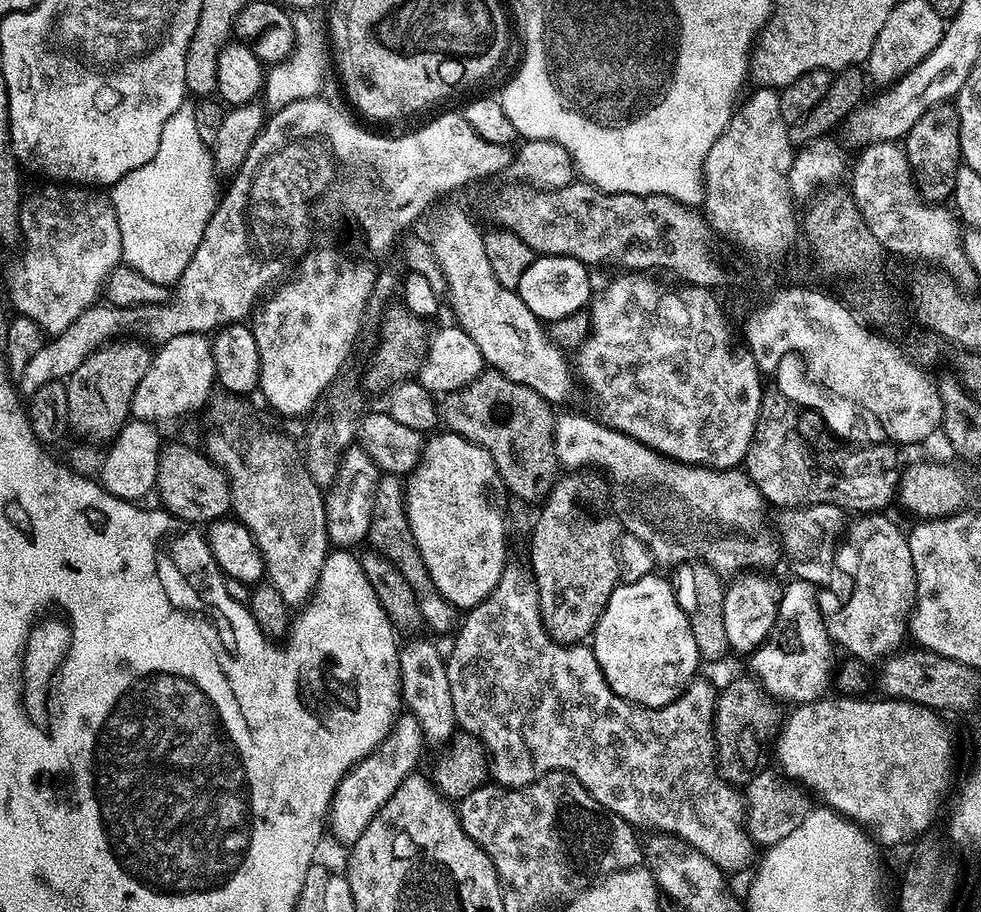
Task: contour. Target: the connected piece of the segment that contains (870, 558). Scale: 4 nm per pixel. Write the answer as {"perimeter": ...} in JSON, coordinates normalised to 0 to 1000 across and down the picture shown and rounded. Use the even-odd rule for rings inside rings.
{"perimeter":[[[892,561],[874,567],[874,571],[865,576],[859,594],[851,606],[850,618],[852,614],[855,625],[869,638],[865,656],[857,659],[846,647],[838,649],[834,656],[845,697],[858,713],[860,711],[864,714],[861,716],[885,728],[891,728],[895,721],[904,723],[922,708],[919,706],[923,700],[925,702],[928,689],[927,678],[934,661],[935,632],[925,587],[901,565],[903,564]]]}

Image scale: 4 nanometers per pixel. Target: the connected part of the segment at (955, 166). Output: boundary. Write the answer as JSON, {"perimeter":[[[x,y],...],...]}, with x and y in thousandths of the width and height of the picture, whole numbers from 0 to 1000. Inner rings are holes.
{"perimeter":[[[963,112],[949,117],[943,125],[940,125],[923,149],[922,163],[942,219],[948,223],[965,220],[971,214],[971,196],[981,181],[978,127],[973,115]]]}

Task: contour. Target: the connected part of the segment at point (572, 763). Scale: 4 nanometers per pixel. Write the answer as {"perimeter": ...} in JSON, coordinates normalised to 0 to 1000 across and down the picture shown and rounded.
{"perimeter":[[[515,617],[512,634],[508,634],[508,643],[504,643],[504,647],[487,664],[476,668],[474,675],[477,677],[474,680],[472,677],[468,681],[467,692],[464,694],[466,697],[465,703],[461,706],[461,720],[458,718],[455,724],[459,761],[463,770],[463,783],[466,795],[472,802],[479,803],[483,807],[489,803],[487,810],[492,814],[494,820],[499,816],[502,819],[497,823],[506,820],[506,825],[499,829],[499,833],[510,833],[510,851],[514,851],[514,855],[526,855],[526,864],[531,864],[534,860],[542,860],[548,853],[552,853],[558,846],[580,846],[581,850],[589,853],[589,857],[593,857],[593,862],[597,862],[597,866],[601,866],[601,871],[606,871],[606,875],[610,875],[610,879],[614,879],[614,884],[618,884],[623,890],[630,891],[639,904],[652,910],[661,908],[660,910],[684,914],[686,918],[694,917],[695,920],[701,921],[700,929],[702,931],[724,941],[725,945],[730,946],[739,957],[746,958],[753,952],[760,951],[762,946],[765,946],[764,948],[768,946],[769,922],[760,907],[759,874],[753,863],[747,862],[739,854],[732,841],[732,821],[728,797],[731,755],[726,755],[720,747],[709,743],[688,766],[674,776],[654,776],[647,772],[641,772],[621,754],[602,709],[596,708],[594,705],[568,706],[566,702],[561,700],[561,695],[555,690],[555,683],[550,677],[550,648],[546,636],[542,633],[541,622],[537,617]]]}

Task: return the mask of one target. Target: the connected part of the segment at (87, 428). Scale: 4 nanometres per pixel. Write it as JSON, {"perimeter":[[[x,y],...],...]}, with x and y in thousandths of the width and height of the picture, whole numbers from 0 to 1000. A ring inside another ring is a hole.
{"perimeter":[[[115,375],[101,382],[67,417],[67,441],[71,444],[72,477],[83,478],[94,487],[109,488],[118,481],[135,455],[137,428],[153,406],[156,387],[143,375]]]}

